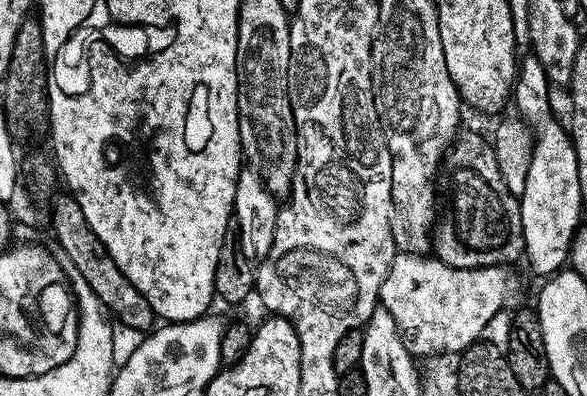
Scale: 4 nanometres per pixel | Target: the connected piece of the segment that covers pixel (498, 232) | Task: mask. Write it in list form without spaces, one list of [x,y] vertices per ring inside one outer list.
[[[472,141],[465,149],[459,143],[453,144],[442,158],[442,169],[452,176],[452,217],[445,221],[443,218],[434,229],[434,253],[438,260],[459,269],[481,269],[487,265],[508,267],[511,261],[521,260],[524,236],[520,198],[509,191],[506,183],[502,183],[502,171],[498,171],[498,159],[491,144]]]

